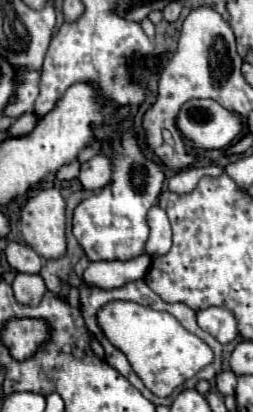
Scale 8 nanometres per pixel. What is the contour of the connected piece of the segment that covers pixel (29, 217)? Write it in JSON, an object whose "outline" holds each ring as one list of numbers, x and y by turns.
{"outline":[[56,187,42,189,22,209,20,233,28,247,32,247,44,259,60,259,66,253,66,201]]}

